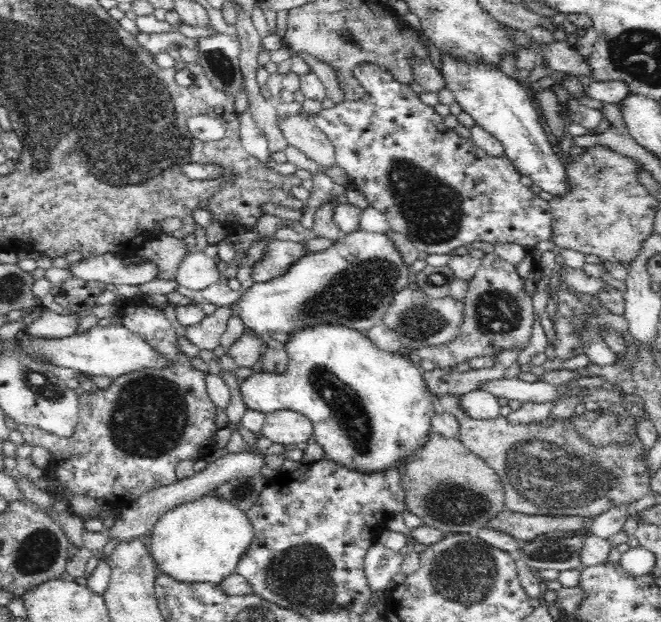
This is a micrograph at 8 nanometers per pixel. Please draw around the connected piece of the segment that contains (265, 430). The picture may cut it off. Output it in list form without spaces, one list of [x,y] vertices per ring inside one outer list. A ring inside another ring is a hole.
[[[275,410],[265,413],[261,437],[276,444],[296,445],[310,441],[313,424],[309,418],[293,410]]]

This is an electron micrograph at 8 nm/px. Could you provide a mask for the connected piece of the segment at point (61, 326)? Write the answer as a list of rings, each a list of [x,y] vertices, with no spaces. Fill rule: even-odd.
[[[43,309],[40,317],[27,324],[24,331],[40,338],[64,338],[77,333],[78,322],[78,315],[72,313],[60,315],[50,311],[50,309]]]

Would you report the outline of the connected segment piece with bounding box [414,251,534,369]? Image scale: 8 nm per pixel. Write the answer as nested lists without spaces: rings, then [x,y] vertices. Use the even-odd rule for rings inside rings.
[[[496,251],[488,252],[481,258],[481,265],[476,274],[468,283],[468,291],[464,298],[464,306],[461,307],[461,326],[455,337],[440,346],[432,348],[420,347],[414,350],[423,360],[431,360],[436,366],[449,369],[454,364],[466,362],[476,356],[494,356],[502,349],[516,349],[522,351],[527,346],[532,336],[532,324],[534,322],[534,307],[532,307],[532,294],[524,291],[524,281],[517,273],[516,267],[508,261],[500,258]]]

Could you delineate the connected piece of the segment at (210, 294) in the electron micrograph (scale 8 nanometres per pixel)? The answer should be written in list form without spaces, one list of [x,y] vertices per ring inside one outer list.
[[[222,276],[215,284],[212,284],[204,290],[190,290],[186,287],[178,285],[175,291],[178,291],[178,293],[188,297],[195,303],[200,303],[201,305],[209,303],[214,304],[214,306],[217,307],[228,307],[228,305],[236,302],[242,294],[242,290],[230,290],[228,281],[228,278]]]

